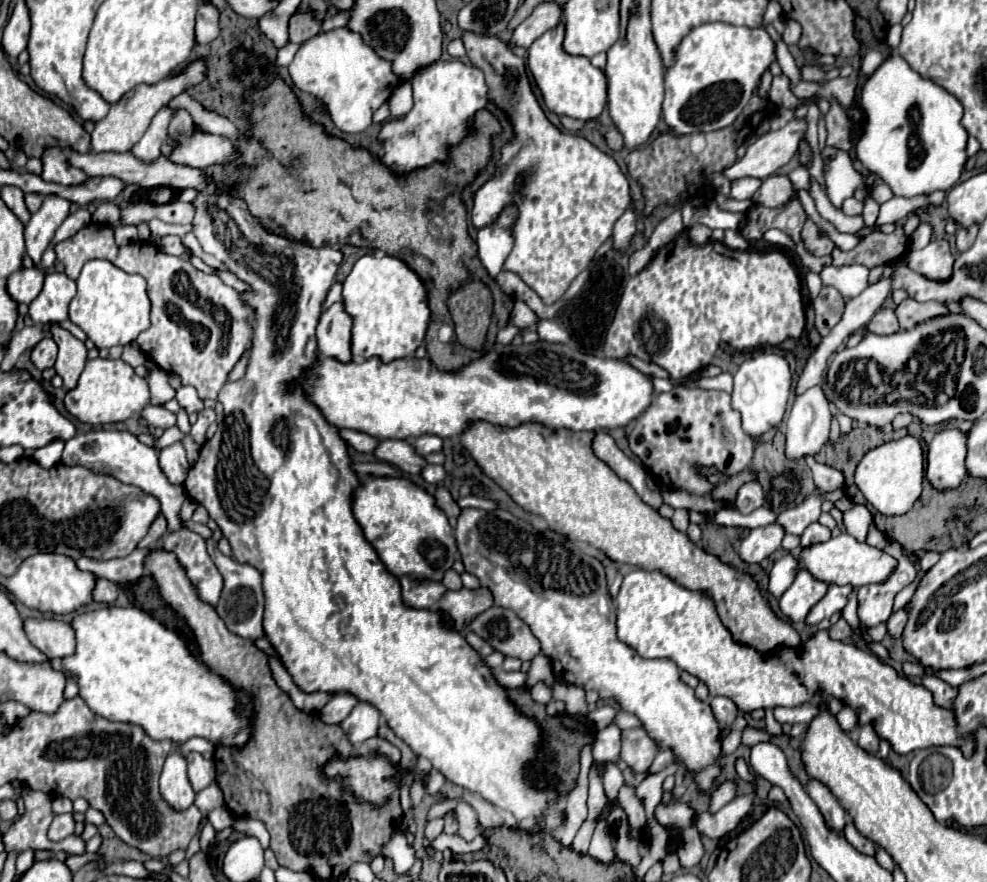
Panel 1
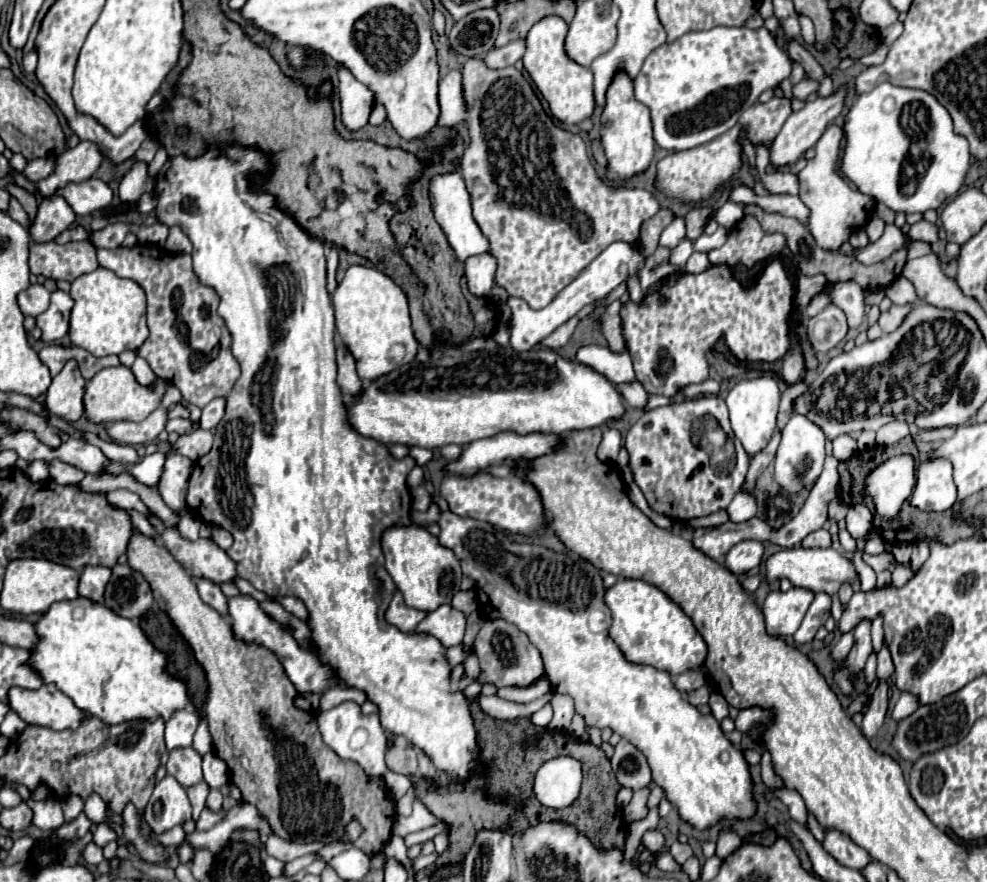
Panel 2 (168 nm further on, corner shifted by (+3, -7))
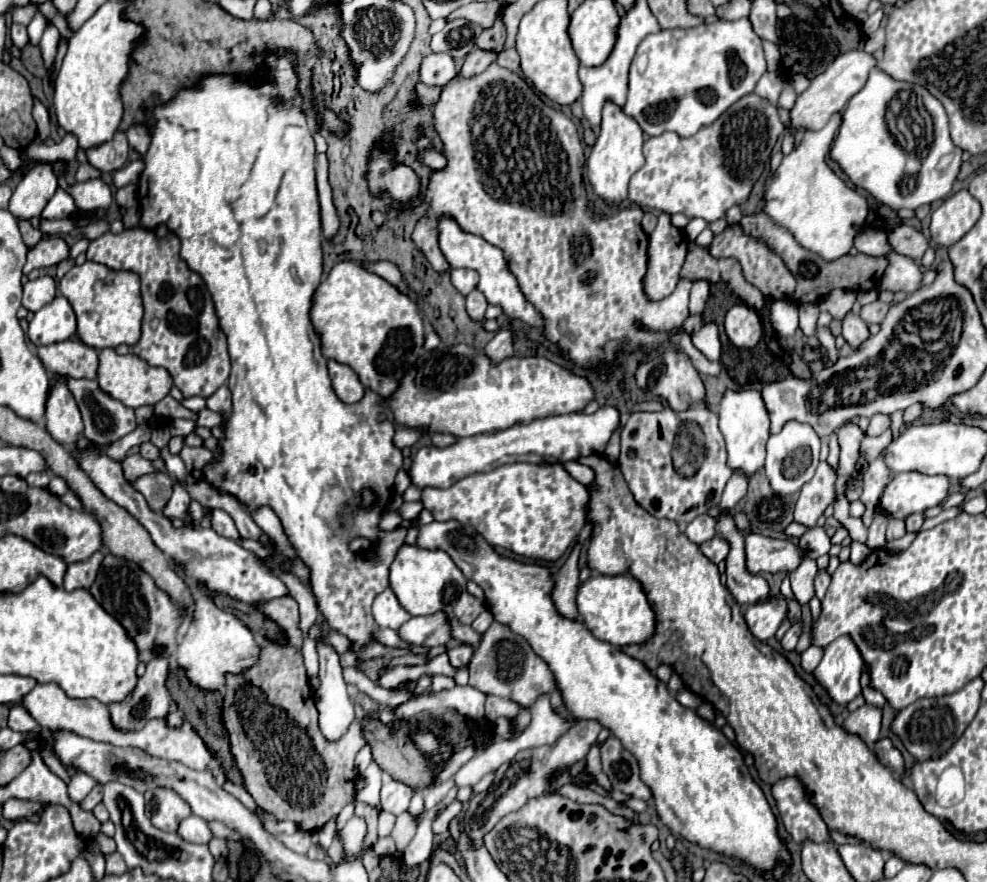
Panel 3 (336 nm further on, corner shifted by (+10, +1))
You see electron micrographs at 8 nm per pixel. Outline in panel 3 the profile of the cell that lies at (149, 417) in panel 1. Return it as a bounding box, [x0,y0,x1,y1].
[53,375,137,443]

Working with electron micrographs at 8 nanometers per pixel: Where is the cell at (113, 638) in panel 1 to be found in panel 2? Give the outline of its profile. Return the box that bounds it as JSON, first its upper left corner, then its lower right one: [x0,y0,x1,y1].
[30,599,192,725]

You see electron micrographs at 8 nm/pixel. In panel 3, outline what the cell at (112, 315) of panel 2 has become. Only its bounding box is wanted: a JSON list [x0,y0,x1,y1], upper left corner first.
[59,261,143,349]

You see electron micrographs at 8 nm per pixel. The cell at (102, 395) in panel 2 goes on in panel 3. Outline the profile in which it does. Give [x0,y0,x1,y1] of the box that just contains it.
[99,349,173,409]

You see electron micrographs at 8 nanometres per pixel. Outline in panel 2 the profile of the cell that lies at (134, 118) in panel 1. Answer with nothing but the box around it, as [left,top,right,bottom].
[13,141,104,197]

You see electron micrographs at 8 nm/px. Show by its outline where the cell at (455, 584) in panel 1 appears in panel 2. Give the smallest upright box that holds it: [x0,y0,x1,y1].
[452,591,478,615]

